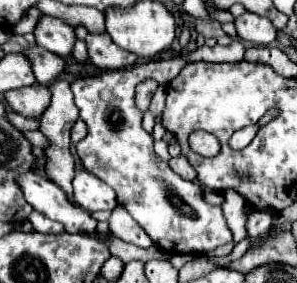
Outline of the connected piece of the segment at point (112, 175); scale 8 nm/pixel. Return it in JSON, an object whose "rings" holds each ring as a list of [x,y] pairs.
{"rings":[[[234,39],[228,46],[204,45],[173,59],[147,61],[129,69],[103,71],[93,77],[77,77],[71,81],[75,105],[79,107],[81,119],[87,123],[87,137],[75,145],[83,167],[113,187],[117,193],[117,205],[127,209],[127,213],[151,237],[153,245],[165,253],[179,255],[213,251],[219,245],[231,243],[233,235],[225,223],[221,207],[203,199],[203,187],[197,181],[183,179],[169,167],[167,161],[155,155],[153,137],[143,129],[143,113],[135,105],[135,87],[145,79],[169,83],[185,63],[238,62],[244,59],[244,53],[242,42]]]}

